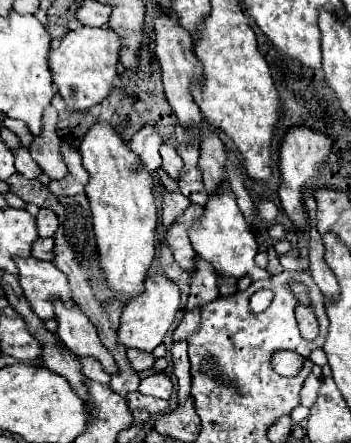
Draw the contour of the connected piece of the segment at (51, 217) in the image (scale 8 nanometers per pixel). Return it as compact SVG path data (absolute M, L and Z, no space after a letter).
M39 209L35 223L39 237L53 237L53 233L57 231L57 215L51 209Z

